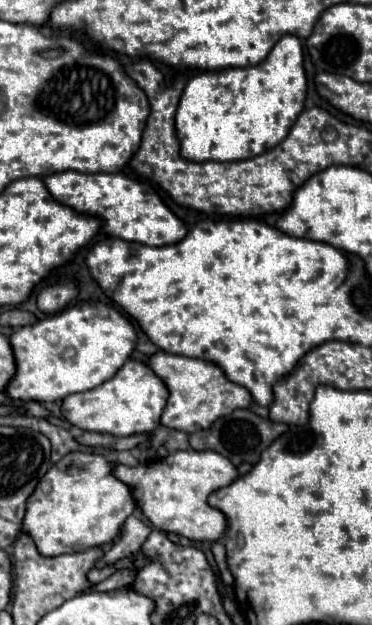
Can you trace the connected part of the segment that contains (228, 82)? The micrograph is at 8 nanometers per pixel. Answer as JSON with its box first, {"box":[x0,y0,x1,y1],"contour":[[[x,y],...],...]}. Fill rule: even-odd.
{"box":[176,36,306,162],"contour":[[[282,36],[268,58],[256,66],[222,68],[196,74],[184,88],[176,110],[180,154],[192,162],[232,162],[258,156],[288,136],[304,108],[306,74],[298,36]]]}

